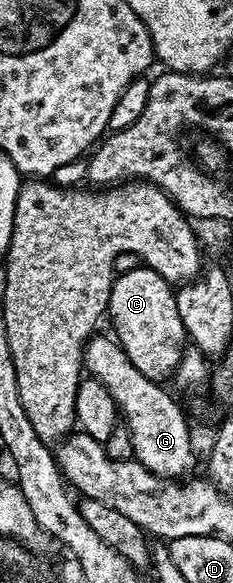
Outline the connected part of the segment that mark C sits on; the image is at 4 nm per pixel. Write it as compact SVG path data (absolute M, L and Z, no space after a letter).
M149 267L116 275L111 286L109 321L115 327L114 339L125 350L129 362L156 382L170 381L179 369L185 347L185 333L172 285Z

